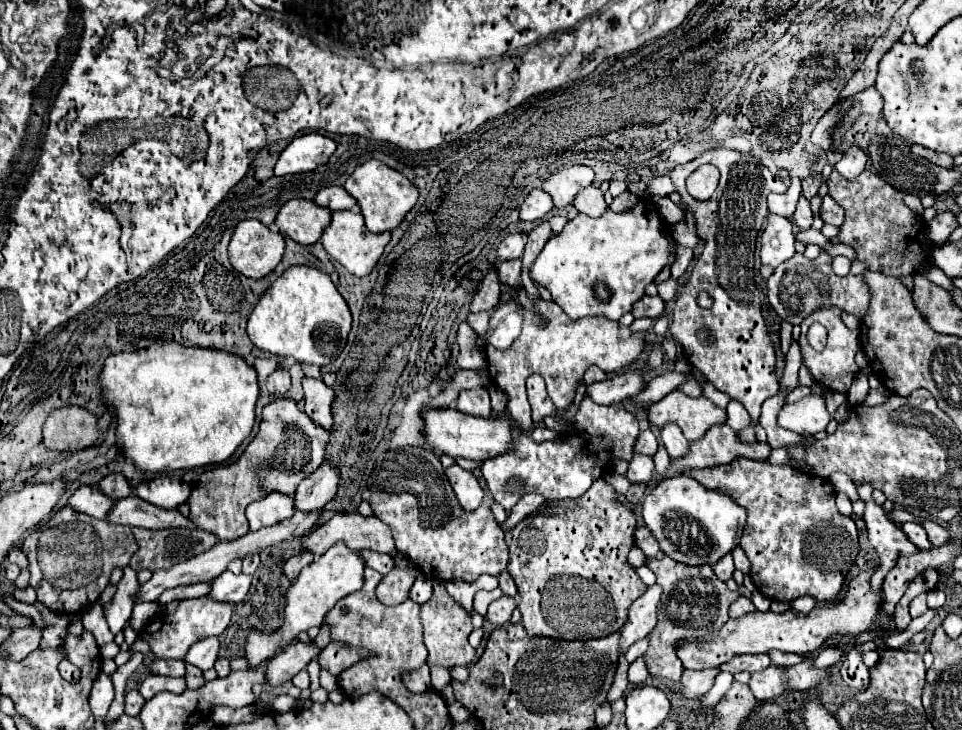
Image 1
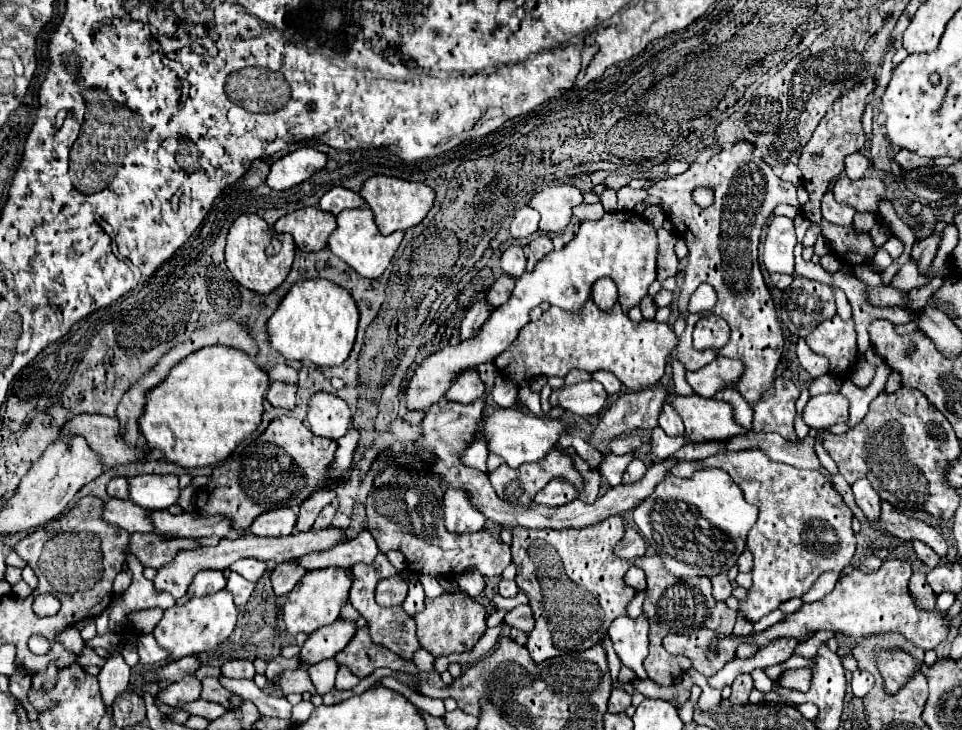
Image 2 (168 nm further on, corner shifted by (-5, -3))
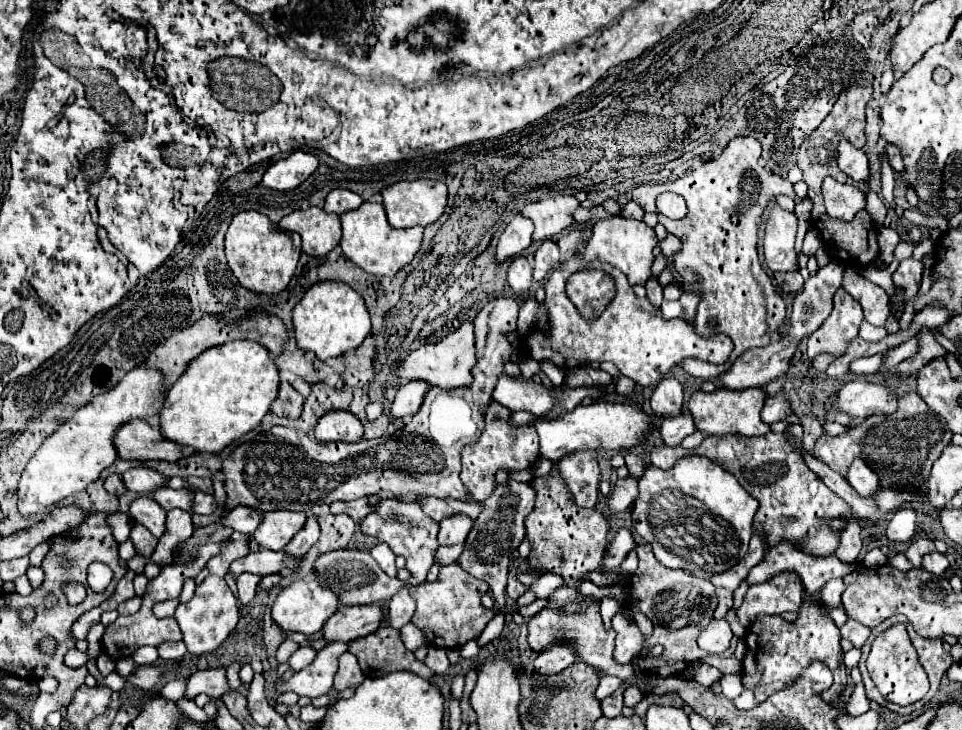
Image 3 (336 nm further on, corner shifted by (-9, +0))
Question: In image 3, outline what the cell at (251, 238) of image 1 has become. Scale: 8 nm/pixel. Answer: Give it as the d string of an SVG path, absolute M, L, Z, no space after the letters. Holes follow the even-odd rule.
M241 211L233 217L227 229L225 255L233 275L245 289L255 293L281 293L295 273L301 255L301 237L299 233L279 229L275 223L271 223L271 219L267 219L267 215L257 211Z

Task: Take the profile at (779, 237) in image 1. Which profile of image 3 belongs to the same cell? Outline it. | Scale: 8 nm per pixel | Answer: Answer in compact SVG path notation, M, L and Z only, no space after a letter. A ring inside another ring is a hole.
M775 205L765 223L763 255L771 271L797 271L799 261L795 253L797 217Z

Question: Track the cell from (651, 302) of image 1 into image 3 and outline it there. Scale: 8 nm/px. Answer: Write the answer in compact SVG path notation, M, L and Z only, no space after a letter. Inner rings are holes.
M651 277L651 279L647 281L645 289L647 289L647 299L651 301L651 305L653 305L653 307L661 307L661 301L663 301L663 287L657 283L655 277Z

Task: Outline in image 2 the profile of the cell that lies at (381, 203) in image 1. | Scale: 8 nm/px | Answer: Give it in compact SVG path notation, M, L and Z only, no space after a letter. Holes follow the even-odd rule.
M375 176L369 178L363 184L363 190L359 192L361 198L369 204L369 208L375 214L375 222L383 234L391 234L395 230L409 230L417 226L427 212L433 208L435 200L435 190L421 184L421 182L407 182L401 178L389 178L389 176Z

